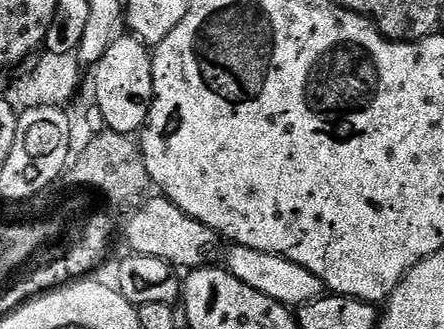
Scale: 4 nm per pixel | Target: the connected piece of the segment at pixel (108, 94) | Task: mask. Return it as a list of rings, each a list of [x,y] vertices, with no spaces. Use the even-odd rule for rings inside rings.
[[[130,34],[121,36],[112,41],[104,57],[93,66],[93,72],[95,72],[95,98],[93,100],[101,108],[104,122],[110,131],[135,134],[146,124],[147,115],[155,97],[152,53],[142,40],[136,40]]]

